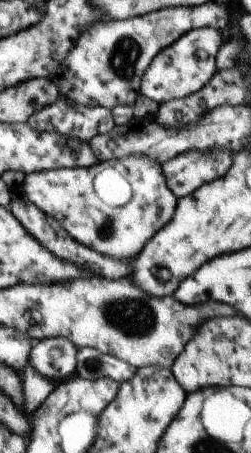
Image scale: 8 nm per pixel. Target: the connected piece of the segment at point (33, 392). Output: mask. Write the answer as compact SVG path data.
M31 364L25 367L21 377L23 383L23 409L30 417L47 400L49 394L55 390L56 382L39 374Z

